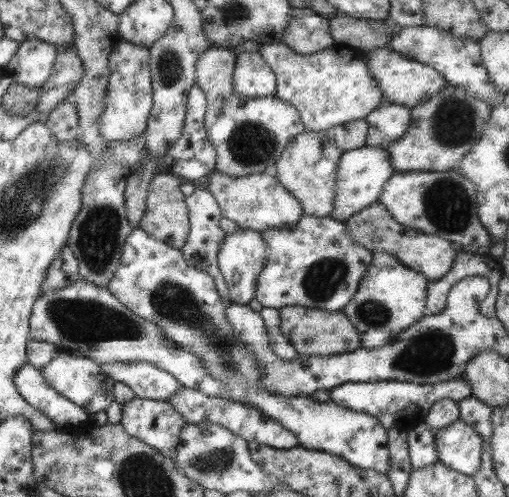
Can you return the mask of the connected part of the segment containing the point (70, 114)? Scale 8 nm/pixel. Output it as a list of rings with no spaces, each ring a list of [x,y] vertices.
[[[71,97],[64,99],[60,106],[57,106],[48,119],[44,121],[54,138],[58,142],[70,142],[76,140],[78,133],[79,116]]]

